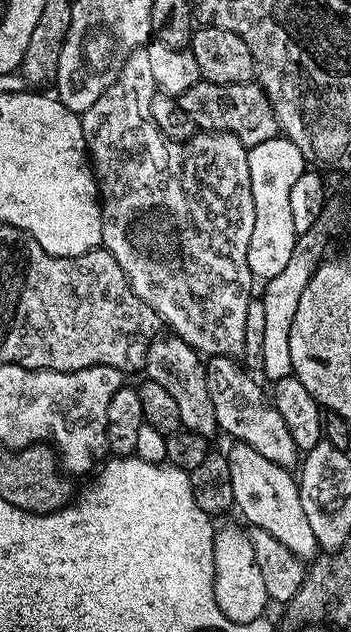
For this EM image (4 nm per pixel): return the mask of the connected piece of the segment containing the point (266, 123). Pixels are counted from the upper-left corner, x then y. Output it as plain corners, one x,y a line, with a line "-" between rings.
255,81
252,83
232,83
219,85
218,83
197,82
176,96
179,109
187,113
189,122
195,124
202,132
216,133
226,131
228,135
239,137
244,147
263,145
263,141
278,138
279,128
277,119
265,95
264,87

